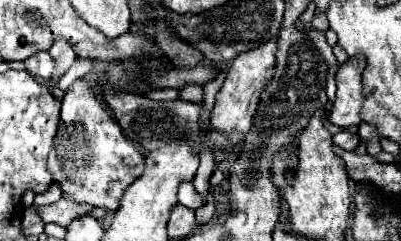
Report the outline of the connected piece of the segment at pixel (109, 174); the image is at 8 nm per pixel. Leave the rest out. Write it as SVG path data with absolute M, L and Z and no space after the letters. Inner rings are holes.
M77 79L65 91L61 105L59 131L53 139L53 149L47 161L53 181L57 181L63 195L73 201L115 211L123 191L143 173L143 155L123 137L111 111L103 107L95 85L89 85L85 79Z

